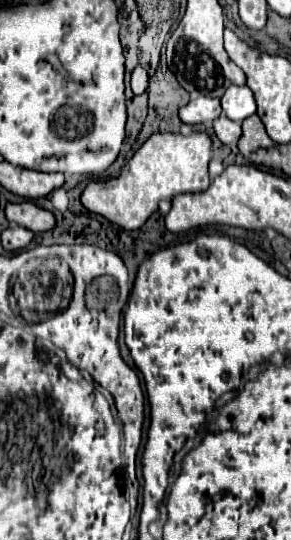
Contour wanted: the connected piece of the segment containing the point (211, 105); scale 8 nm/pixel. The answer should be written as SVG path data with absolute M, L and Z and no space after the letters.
M197 97L195 101L189 101L185 107L179 109L181 121L189 125L213 121L219 115L221 115L221 103L219 99L213 99L213 97Z

